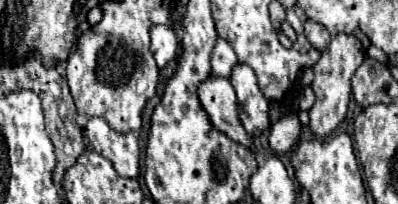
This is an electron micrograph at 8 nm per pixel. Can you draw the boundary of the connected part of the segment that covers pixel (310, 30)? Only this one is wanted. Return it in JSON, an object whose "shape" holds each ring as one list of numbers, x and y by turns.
{"shape":[[306,19,304,21,304,33,306,33,306,37,308,37,308,41,316,47,316,49,324,49,326,45,328,45,328,41,330,41,330,33,326,33,326,29,322,27,322,25,318,25,316,21,312,21,312,19]]}

